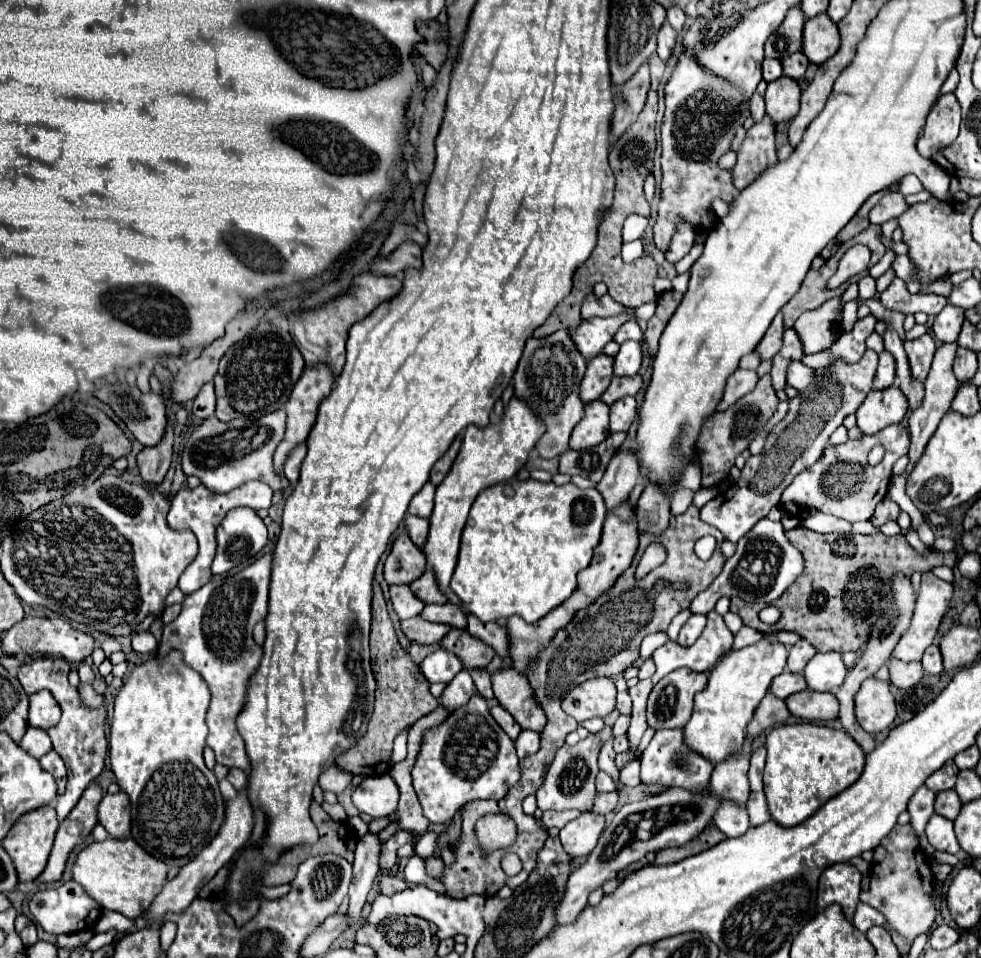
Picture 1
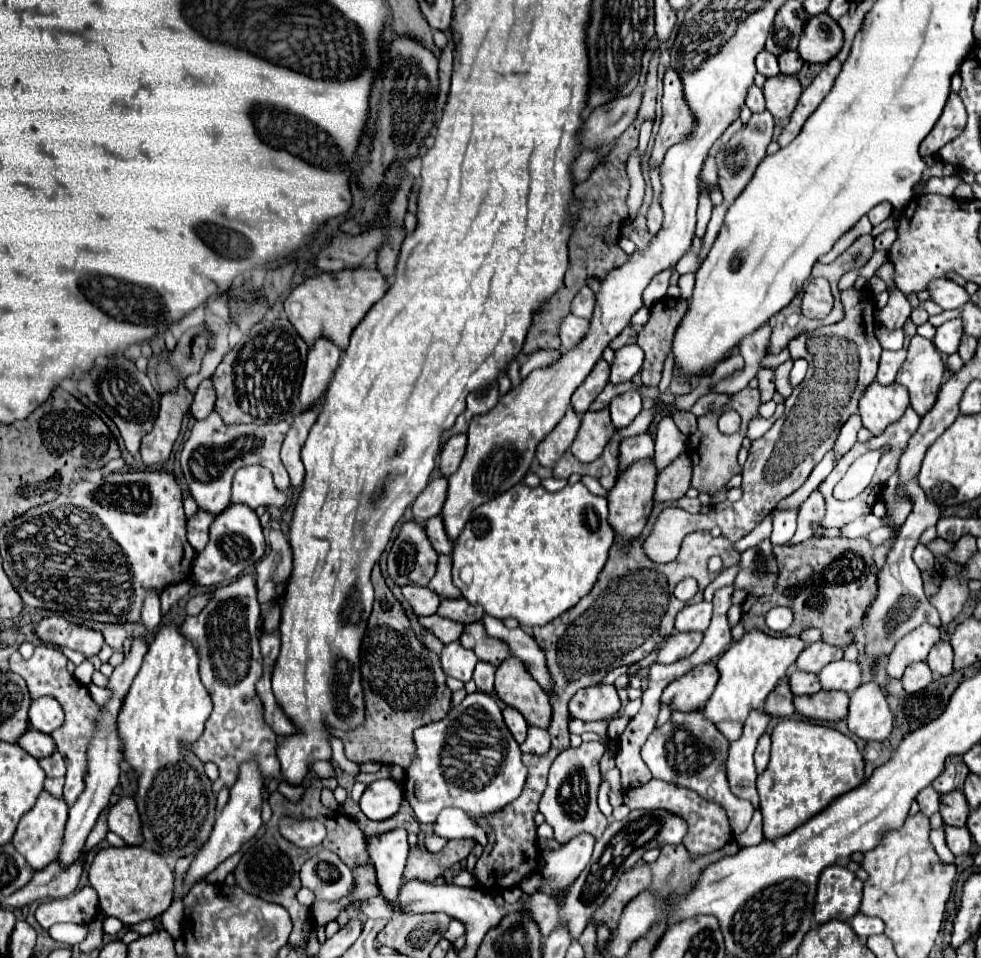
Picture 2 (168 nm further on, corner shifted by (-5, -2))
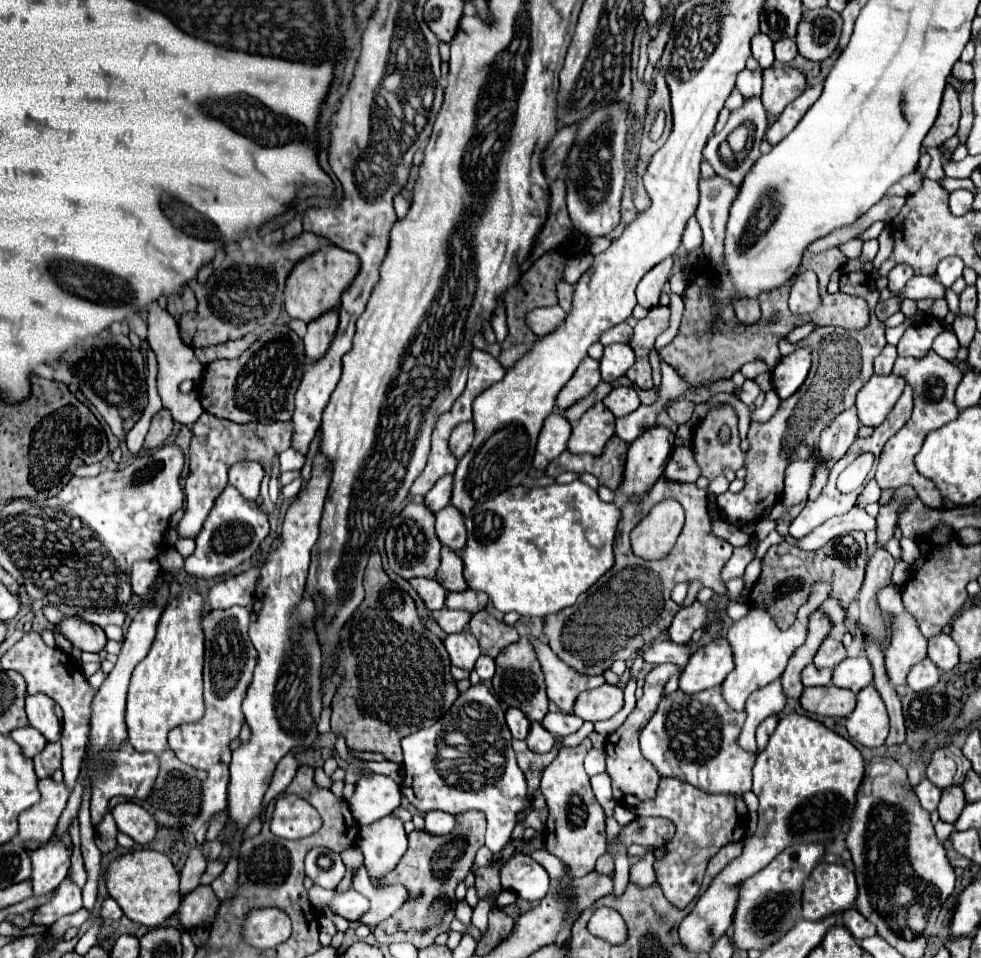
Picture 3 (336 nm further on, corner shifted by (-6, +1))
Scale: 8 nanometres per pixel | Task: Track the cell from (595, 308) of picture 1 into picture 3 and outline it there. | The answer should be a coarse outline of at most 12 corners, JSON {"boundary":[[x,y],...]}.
{"boundary":[[557,284],[557,304],[567,312],[571,308],[573,286]]}

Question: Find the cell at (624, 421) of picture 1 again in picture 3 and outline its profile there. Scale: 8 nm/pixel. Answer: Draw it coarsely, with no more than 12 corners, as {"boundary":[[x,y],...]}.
{"boundary":[[617,386],[603,404],[621,418],[641,402],[633,386]]}

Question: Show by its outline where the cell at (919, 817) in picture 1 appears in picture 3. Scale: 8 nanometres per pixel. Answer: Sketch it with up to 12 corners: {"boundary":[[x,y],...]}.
{"boundary":[[927,778],[913,788],[921,806],[933,812],[941,798]]}

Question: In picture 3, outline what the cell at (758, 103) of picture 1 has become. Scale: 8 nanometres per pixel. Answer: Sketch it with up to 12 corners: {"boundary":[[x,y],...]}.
{"boundary":[[763,68],[741,70],[737,86],[741,94],[761,94]]}

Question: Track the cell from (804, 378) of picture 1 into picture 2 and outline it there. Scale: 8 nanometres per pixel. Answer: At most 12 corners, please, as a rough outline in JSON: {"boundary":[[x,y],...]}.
{"boundary":[[792,359],[776,367],[776,391],[782,397],[792,393]]}

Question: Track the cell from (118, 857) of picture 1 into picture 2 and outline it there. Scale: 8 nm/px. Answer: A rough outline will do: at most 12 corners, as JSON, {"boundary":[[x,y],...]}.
{"boundary":[[104,847],[90,887],[104,917],[160,917],[174,873],[144,847]]}

